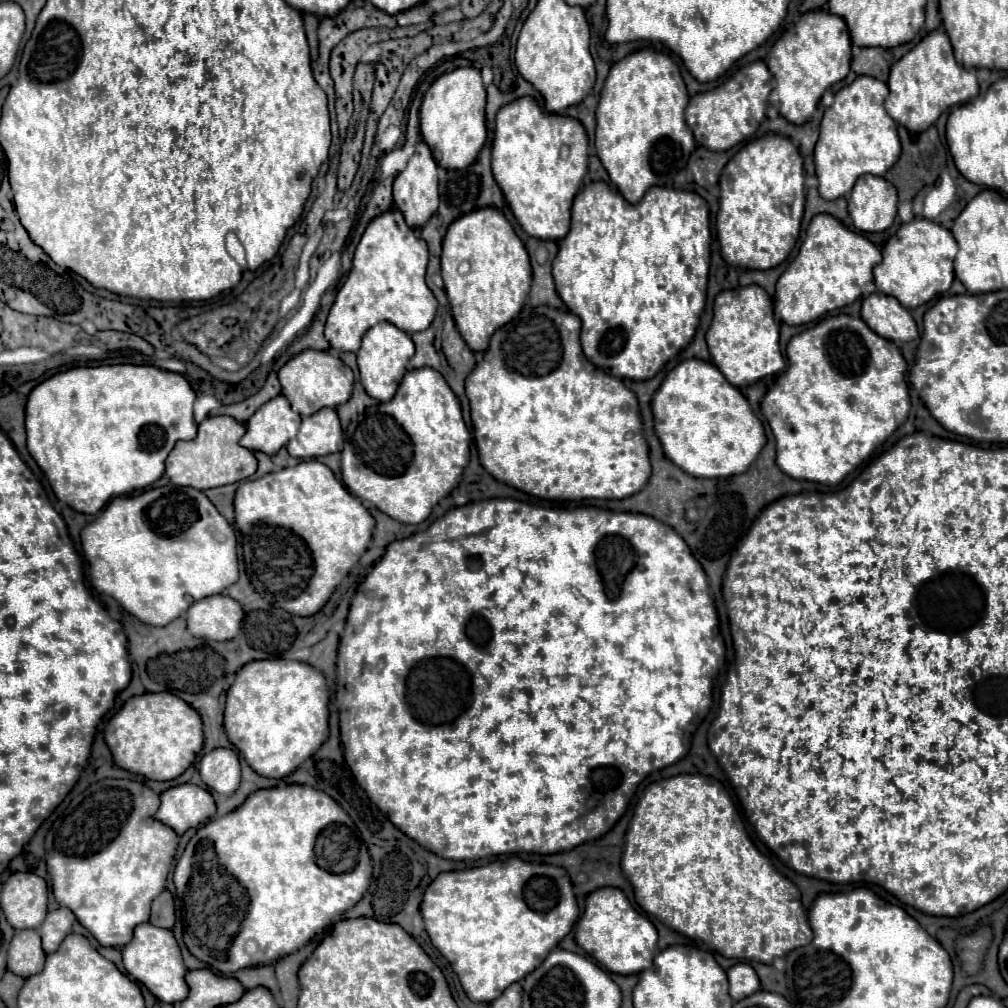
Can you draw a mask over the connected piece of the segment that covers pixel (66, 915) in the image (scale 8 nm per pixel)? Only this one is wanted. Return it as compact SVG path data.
M58 908L48 912L44 924L38 928L42 936L42 948L46 954L56 952L56 948L62 944L62 940L70 934L72 924L74 924L74 914L68 908Z

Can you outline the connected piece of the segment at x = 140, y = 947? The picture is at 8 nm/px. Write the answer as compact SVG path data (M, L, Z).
M148 922L136 926L132 942L122 948L122 958L124 958L124 968L126 968L128 976L134 978L136 982L144 984L160 1002L176 1004L188 996L188 986L184 982L186 968L182 962L180 948L170 930L156 928Z

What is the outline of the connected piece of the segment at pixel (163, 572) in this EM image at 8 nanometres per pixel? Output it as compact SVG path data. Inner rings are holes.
M184 486L148 488L138 494L114 498L90 524L84 526L82 552L90 564L96 592L112 596L120 606L148 626L166 626L186 612L196 600L222 594L238 582L236 534L204 492Z

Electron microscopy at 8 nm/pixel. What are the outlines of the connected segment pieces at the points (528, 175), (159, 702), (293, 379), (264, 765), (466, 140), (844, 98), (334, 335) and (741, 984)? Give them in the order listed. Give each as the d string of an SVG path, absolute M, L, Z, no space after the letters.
M524 96L496 114L491 150L492 174L522 230L538 240L562 240L570 228L572 200L588 170L588 138L574 118L544 112Z
M170 692L130 698L106 724L104 738L118 768L158 782L178 778L194 762L204 742L200 714Z
M320 350L300 352L280 368L278 378L284 390L282 396L286 396L292 410L302 416L310 416L320 408L336 408L348 402L352 396L352 384L354 384L352 370L332 352L320 352Z
M254 660L238 670L226 694L224 730L250 768L266 778L284 778L328 738L330 692L320 670L296 660Z
M456 68L450 74L442 74L426 92L420 106L420 134L428 144L438 166L446 170L468 168L486 140L486 90L482 76L474 68Z
M858 76L852 84L844 86L834 96L834 104L826 108L820 124L820 138L814 150L818 192L824 200L848 196L858 176L884 176L898 160L898 126L884 110L886 96L888 86L884 82L872 76Z
M398 210L376 216L352 260L346 284L338 290L326 320L326 340L338 352L358 352L362 336L378 322L390 322L412 334L426 330L436 314L436 298L426 286L424 274L428 266L428 246L416 238L414 230L404 222Z
M746 962L734 964L728 970L728 982L730 982L732 1000L742 1000L744 996L750 996L752 992L760 990L760 980L758 980L754 968Z

